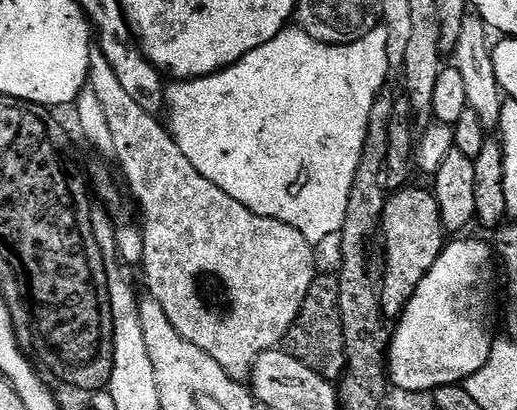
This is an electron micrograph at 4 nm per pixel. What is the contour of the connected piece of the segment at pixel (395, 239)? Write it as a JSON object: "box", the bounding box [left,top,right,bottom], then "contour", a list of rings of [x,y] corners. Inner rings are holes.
{"box":[380,187,448,319],"contour":[[[402,187],[391,192],[386,201],[382,216],[381,236],[384,241],[384,275],[380,292],[382,309],[387,318],[394,319],[405,309],[406,304],[414,298],[424,275],[432,271],[436,259],[448,244],[446,223],[442,219],[442,208],[429,188],[410,189]]]}

